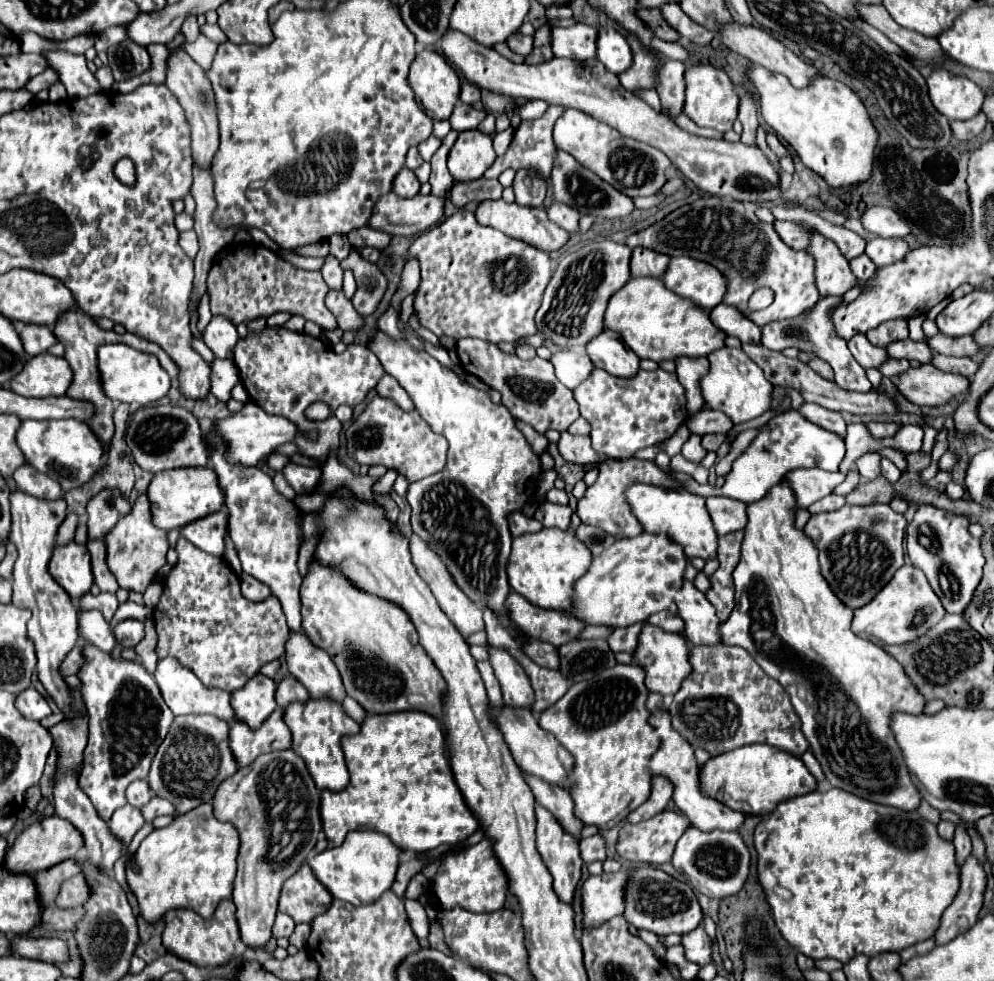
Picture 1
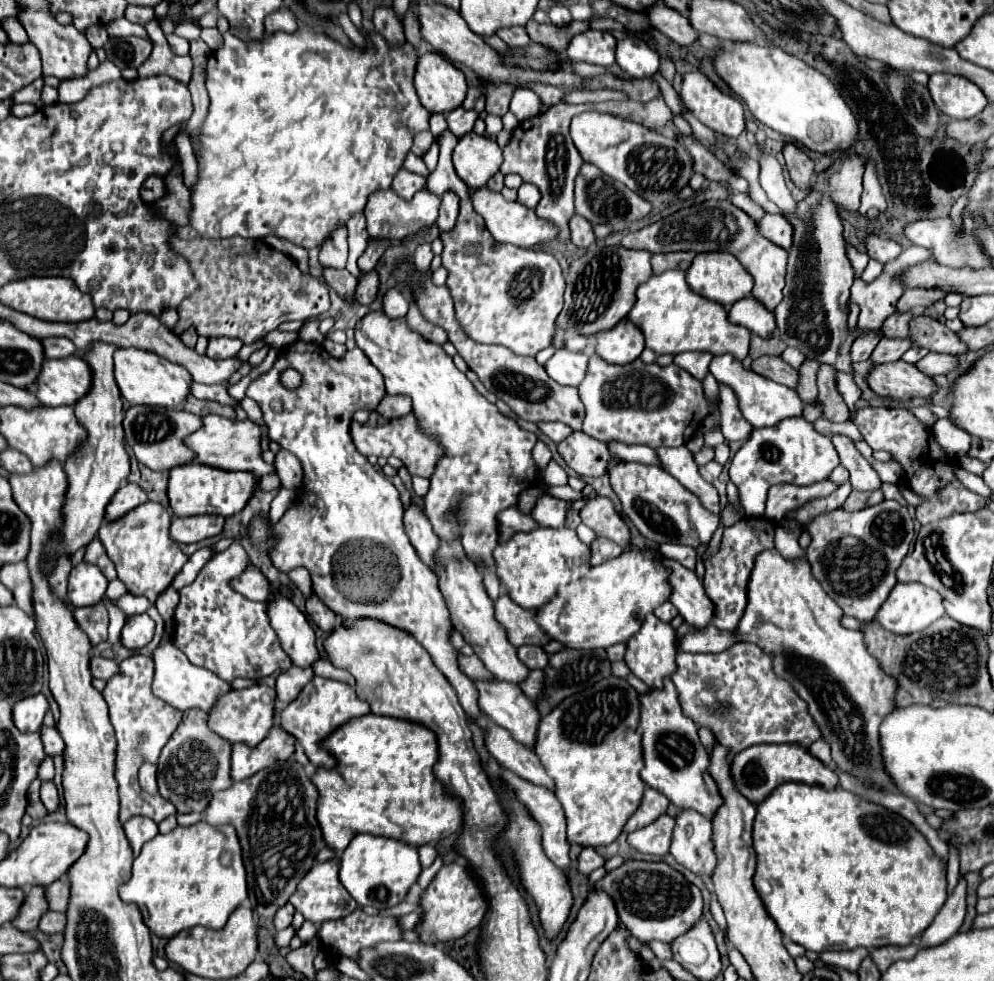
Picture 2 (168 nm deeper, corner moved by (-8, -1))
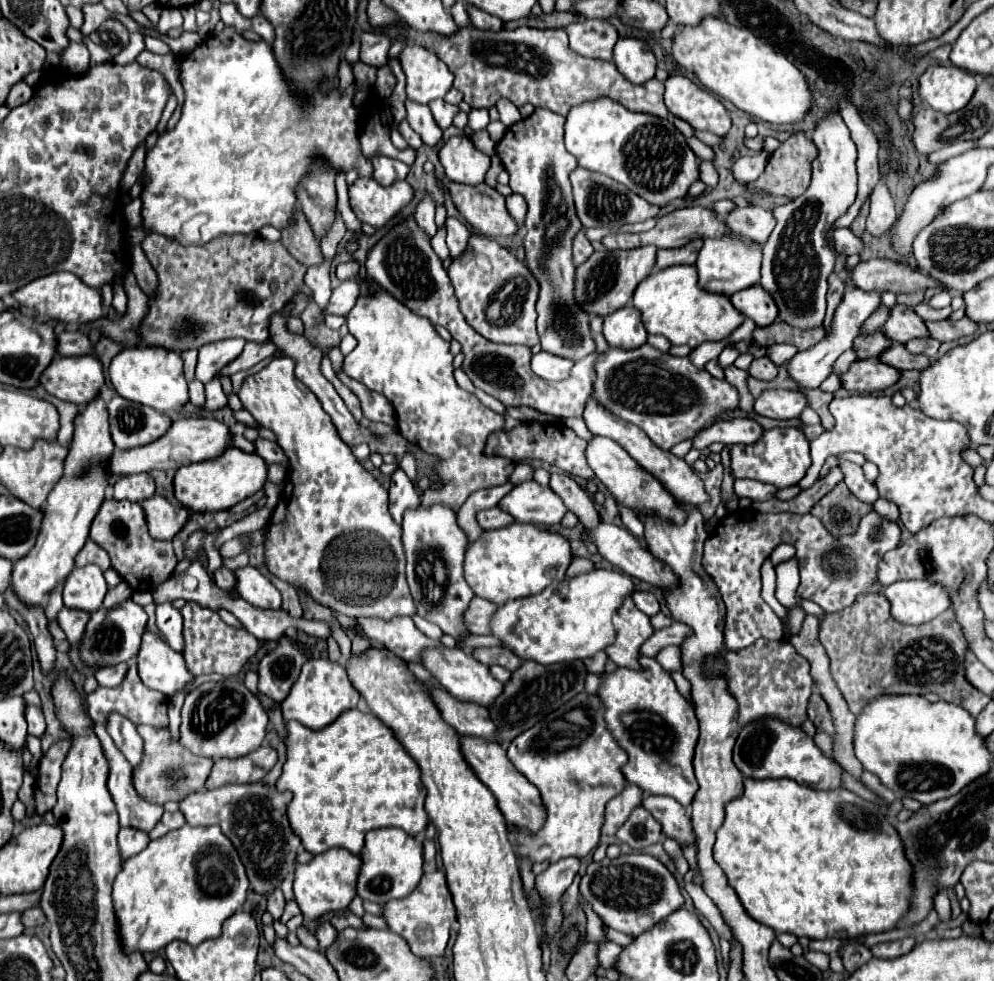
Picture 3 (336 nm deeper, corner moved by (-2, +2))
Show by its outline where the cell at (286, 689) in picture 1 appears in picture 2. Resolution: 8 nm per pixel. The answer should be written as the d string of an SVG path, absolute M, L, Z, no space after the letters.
M291 666L289 670L281 672L277 676L277 684L275 684L275 690L277 690L277 700L287 706L301 690L303 686L313 678L313 670L311 668L297 668L297 666Z

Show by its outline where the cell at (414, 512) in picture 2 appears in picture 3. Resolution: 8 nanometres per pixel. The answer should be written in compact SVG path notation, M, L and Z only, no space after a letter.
M397 469L391 475L391 489L389 489L389 513L395 523L403 523L403 515L409 509L419 507L419 495L411 483L411 479Z

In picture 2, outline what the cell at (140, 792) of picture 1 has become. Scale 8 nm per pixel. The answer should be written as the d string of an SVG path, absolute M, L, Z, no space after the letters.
M141 764L139 768L139 784L141 788L145 788L149 794L157 794L157 780L155 780L155 772L157 772L157 766L155 764Z

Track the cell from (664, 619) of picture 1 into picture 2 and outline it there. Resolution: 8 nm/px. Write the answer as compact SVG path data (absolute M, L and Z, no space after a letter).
M665 602L665 604L661 604L653 614L655 614L659 620L669 622L673 616L677 616L677 608L673 608L673 604L671 604L671 602Z

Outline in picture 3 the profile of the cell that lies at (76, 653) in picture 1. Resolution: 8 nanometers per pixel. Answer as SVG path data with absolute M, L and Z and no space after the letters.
M119 663L119 665L111 665L111 667L99 667L95 671L95 679L103 687L115 687L123 681L123 677L127 673L127 667L129 667L127 663Z

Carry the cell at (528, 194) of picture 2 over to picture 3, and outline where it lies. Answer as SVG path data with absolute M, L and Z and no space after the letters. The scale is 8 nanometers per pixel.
M511 193L511 195L507 197L507 209L509 209L509 213L519 221L519 227L523 227L525 213L527 213L527 205L525 205L523 197L517 195L517 193Z

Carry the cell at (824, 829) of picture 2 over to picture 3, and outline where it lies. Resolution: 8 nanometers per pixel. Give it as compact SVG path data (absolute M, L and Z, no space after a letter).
M745 779L743 797L739 797L727 805L725 823L717 831L715 861L725 871L729 885L739 895L747 913L755 921L775 929L777 933L791 933L795 937L807 937L807 939L829 939L829 937L855 939L855 937L895 929L897 923L909 913L909 909L913 905L913 891L915 891L913 871L915 869L913 869L911 861L905 857L905 847L903 847L903 841L901 841L897 829L885 819L885 815L881 813L881 809L877 805L861 799L859 795L847 791L845 787L831 789L831 791L815 791L815 789L799 785L797 781L791 781L791 779L763 779L763 781L747 781Z

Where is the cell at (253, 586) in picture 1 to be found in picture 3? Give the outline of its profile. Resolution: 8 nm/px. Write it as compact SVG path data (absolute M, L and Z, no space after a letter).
M221 567L221 569L215 571L215 583L217 583L219 589L229 591L229 589L235 589L235 585L237 585L237 577L235 577L235 573L233 573L231 569Z

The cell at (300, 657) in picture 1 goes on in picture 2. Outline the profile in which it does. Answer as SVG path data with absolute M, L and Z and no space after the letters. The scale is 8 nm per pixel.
M275 592L267 600L267 616L293 664L309 668L319 658L319 652L315 648L315 632L307 618L289 598Z

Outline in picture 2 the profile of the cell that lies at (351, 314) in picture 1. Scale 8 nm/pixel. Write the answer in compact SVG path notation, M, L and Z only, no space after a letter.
M323 268L323 278L341 298L347 298L347 300L353 302L353 292L355 292L357 280L355 280L355 276L349 274L349 270Z

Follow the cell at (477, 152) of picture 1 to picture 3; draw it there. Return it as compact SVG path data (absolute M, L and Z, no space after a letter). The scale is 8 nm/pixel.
M453 135L439 151L445 175L455 183L479 185L489 169L489 155L479 151L467 135Z

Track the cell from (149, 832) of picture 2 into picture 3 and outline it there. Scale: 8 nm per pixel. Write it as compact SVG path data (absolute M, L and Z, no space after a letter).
M123 827L119 831L119 851L121 851L121 859L129 859L133 855L137 855L139 851L143 851L143 847L149 843L149 835L141 829L133 829L133 827Z

